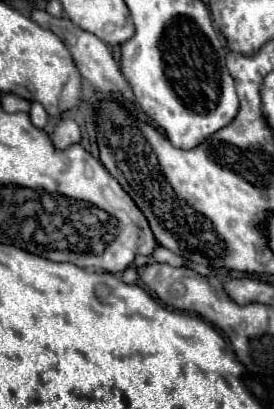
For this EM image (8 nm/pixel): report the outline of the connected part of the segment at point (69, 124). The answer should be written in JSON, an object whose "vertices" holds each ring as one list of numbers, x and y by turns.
{"vertices":[[61,118,53,130,53,144,57,148,67,148,71,144,77,144,81,138,81,132,79,132,79,126,75,120,71,118]]}

